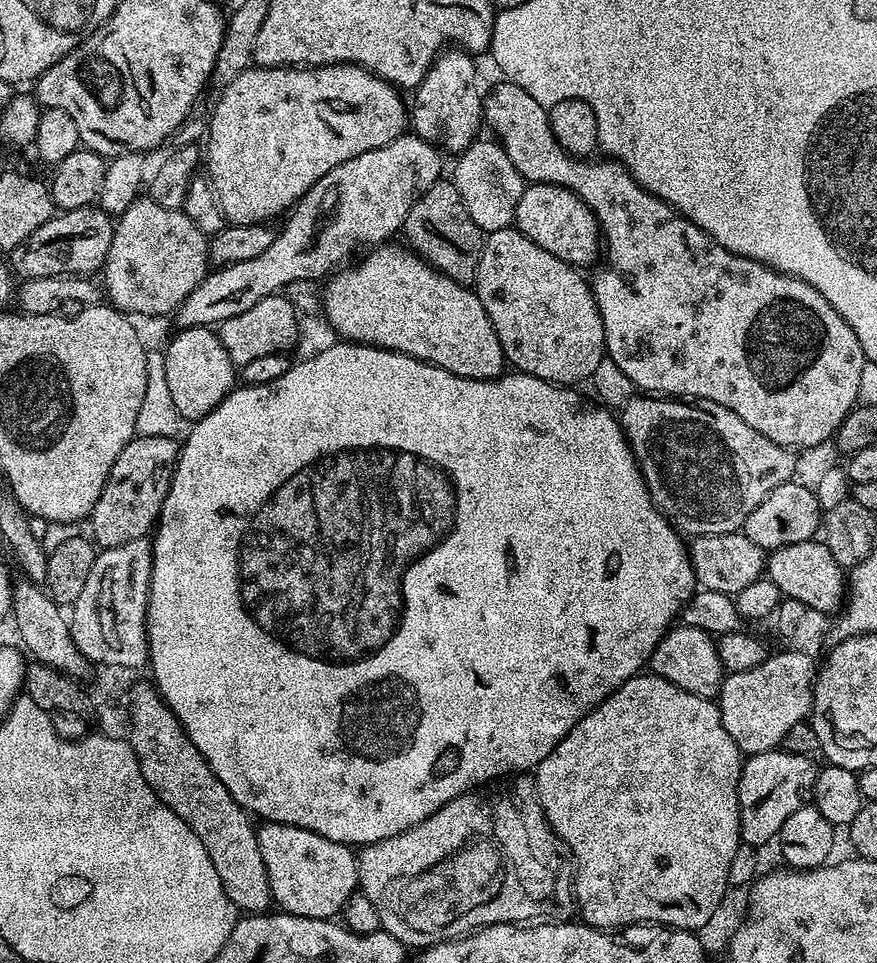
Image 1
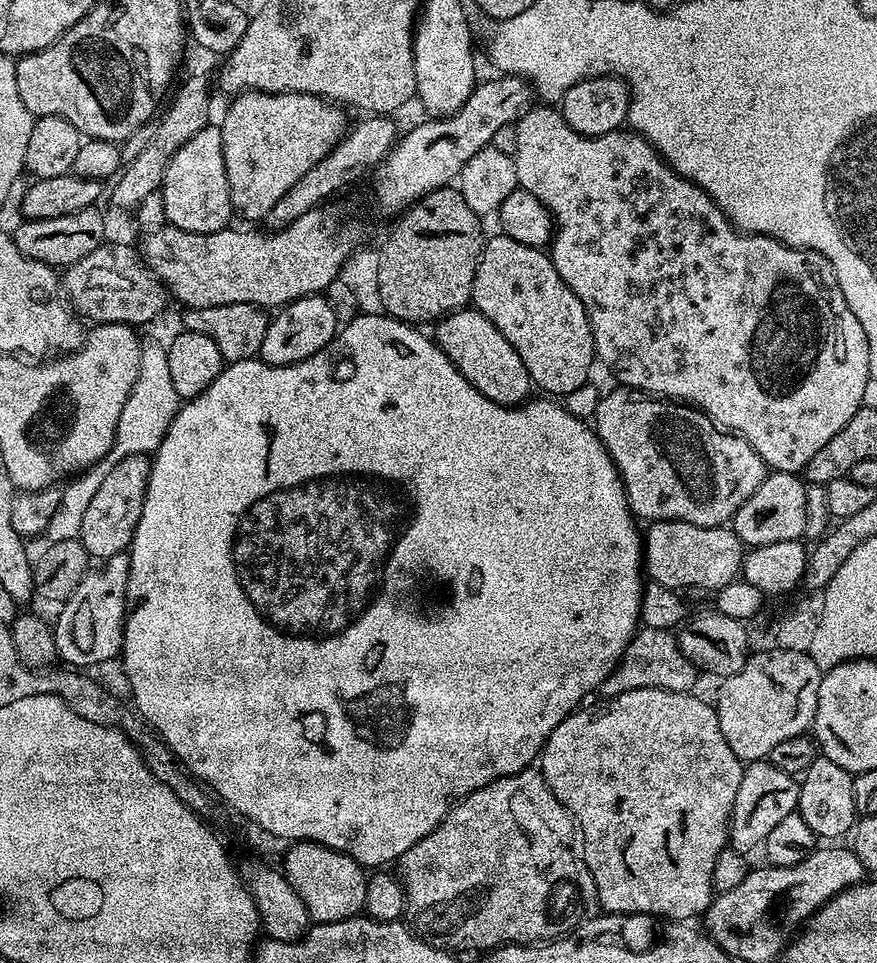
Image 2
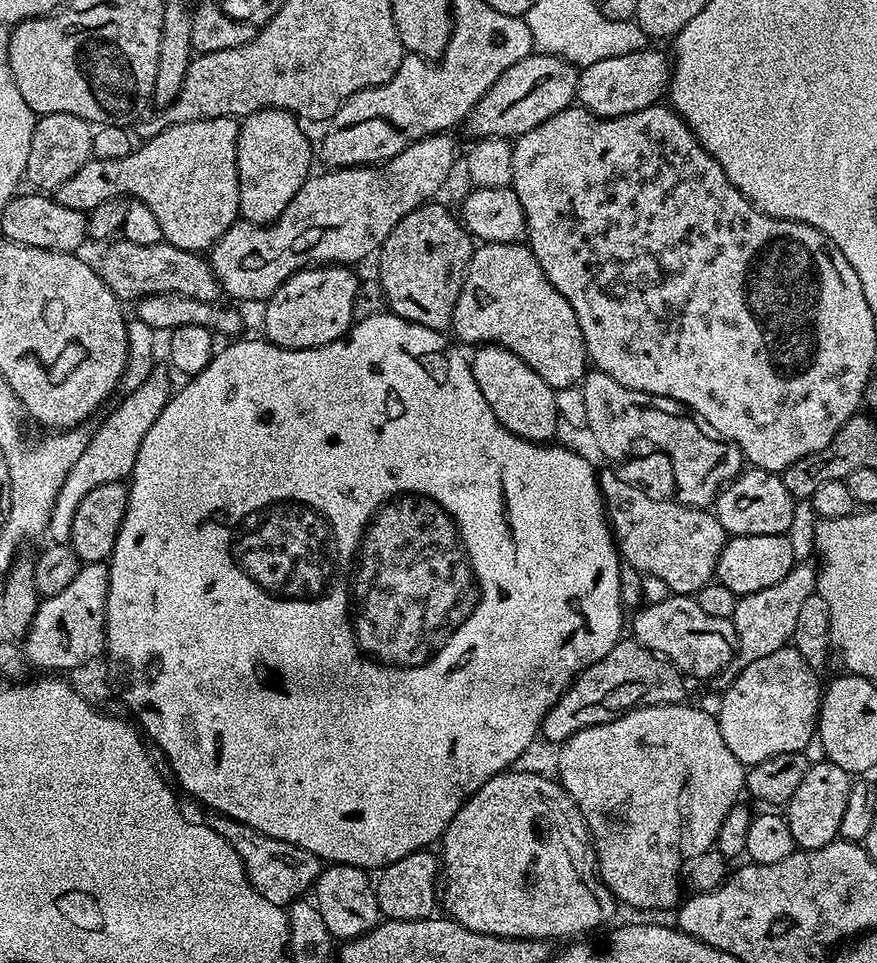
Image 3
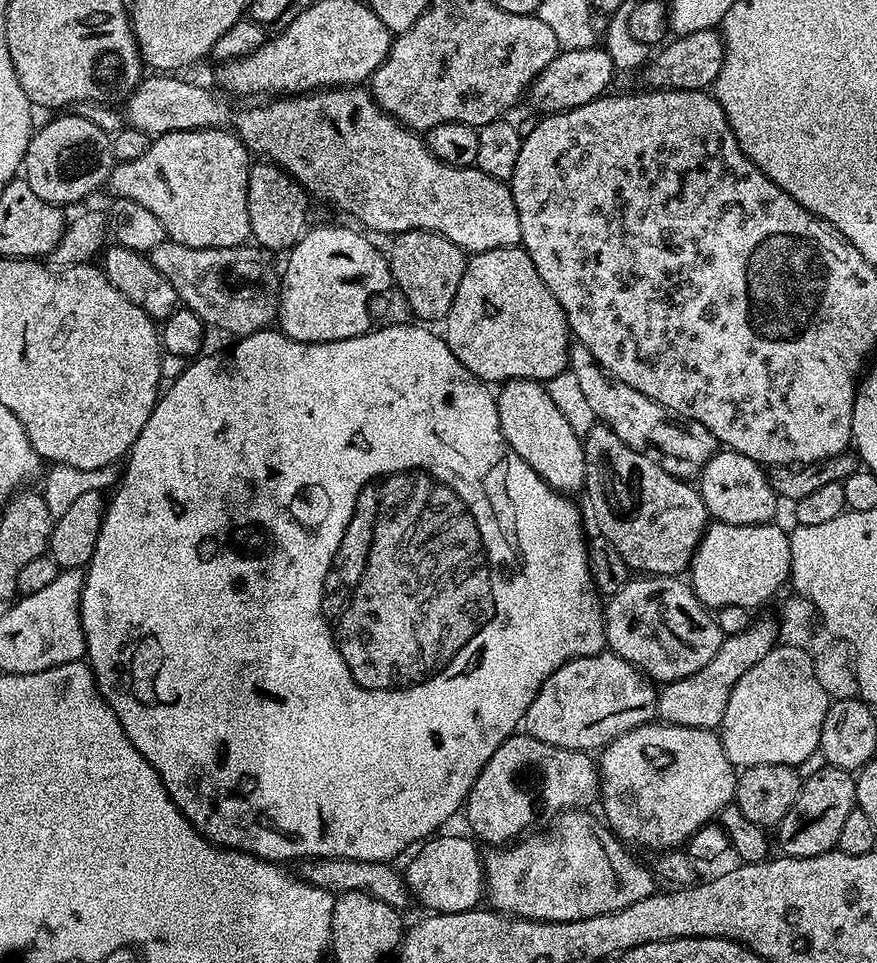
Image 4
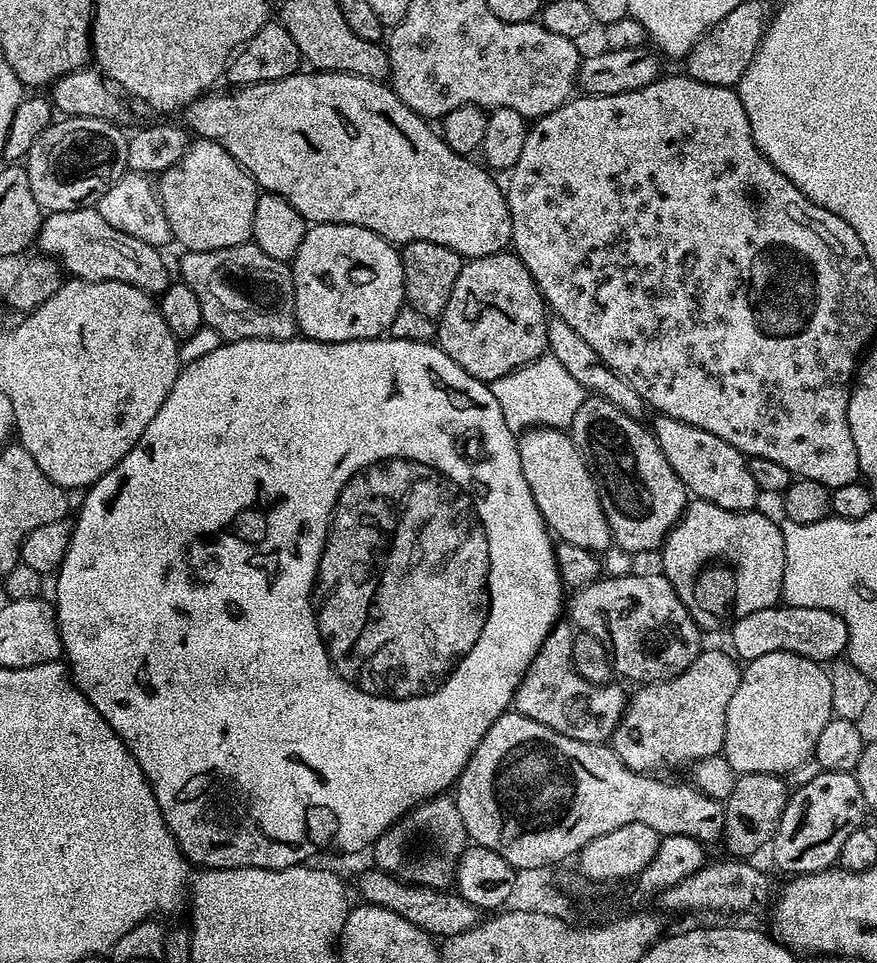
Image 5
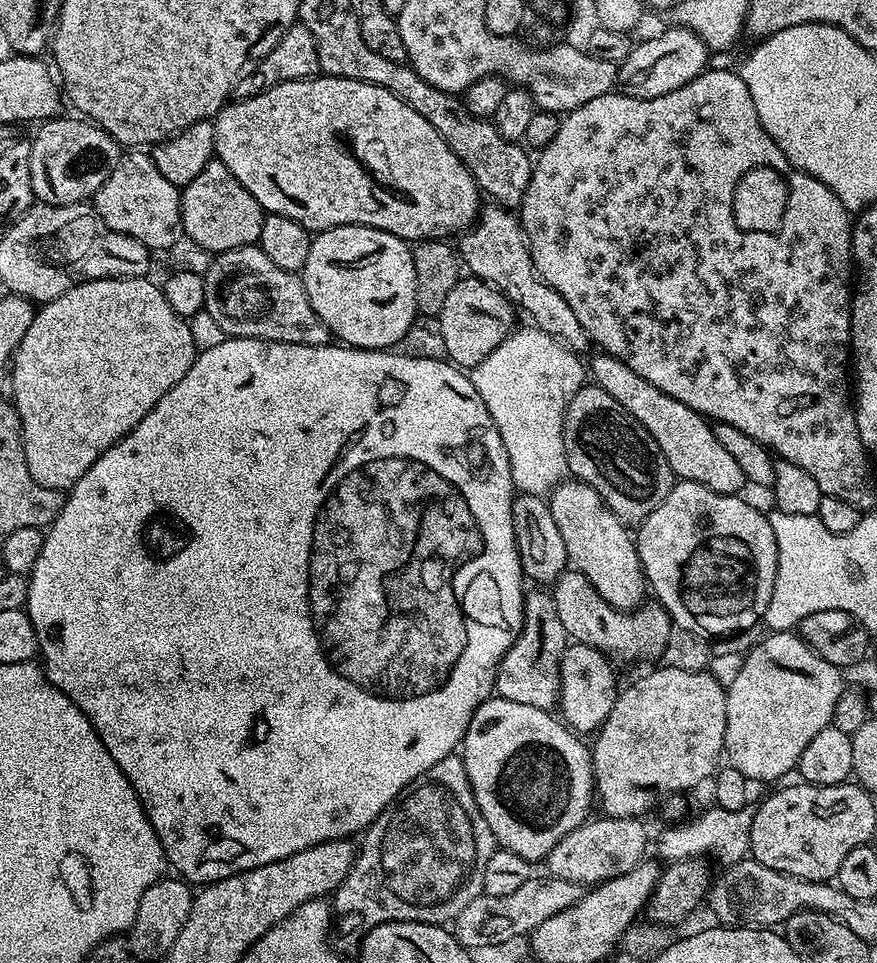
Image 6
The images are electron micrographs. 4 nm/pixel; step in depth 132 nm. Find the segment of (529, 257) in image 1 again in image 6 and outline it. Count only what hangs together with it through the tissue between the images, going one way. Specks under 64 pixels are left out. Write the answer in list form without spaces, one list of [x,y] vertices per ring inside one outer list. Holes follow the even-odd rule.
[[[461,278],[454,290],[450,290],[446,306],[442,306],[438,317],[448,351],[447,359],[464,370],[475,368],[513,331],[517,323],[515,315],[512,301],[492,285],[484,280]]]

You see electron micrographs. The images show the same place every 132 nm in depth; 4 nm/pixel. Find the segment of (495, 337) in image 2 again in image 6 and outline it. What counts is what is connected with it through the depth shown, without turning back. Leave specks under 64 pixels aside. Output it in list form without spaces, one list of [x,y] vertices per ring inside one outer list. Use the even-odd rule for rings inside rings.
[[[575,478],[565,479],[557,484],[547,497],[546,503],[550,514],[554,514],[554,523],[558,526],[558,531],[562,534],[569,565],[585,576],[590,586],[598,590],[598,594],[611,608],[639,608],[646,596],[644,568],[640,565],[636,553],[633,533],[624,521],[612,513],[589,484],[583,484]]]

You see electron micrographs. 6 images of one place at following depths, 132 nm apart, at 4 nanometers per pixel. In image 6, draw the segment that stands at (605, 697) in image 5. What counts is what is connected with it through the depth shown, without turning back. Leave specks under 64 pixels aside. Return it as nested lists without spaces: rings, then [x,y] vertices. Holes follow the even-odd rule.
[[[529,591],[524,597],[524,621],[512,649],[496,669],[494,692],[510,702],[552,710],[560,698],[560,663],[570,641],[566,626],[558,619],[558,606],[554,606],[551,591],[536,591],[540,592]]]

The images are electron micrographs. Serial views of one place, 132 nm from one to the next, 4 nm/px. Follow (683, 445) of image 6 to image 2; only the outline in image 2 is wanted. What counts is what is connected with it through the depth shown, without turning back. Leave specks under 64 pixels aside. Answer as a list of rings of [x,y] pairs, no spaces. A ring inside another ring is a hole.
[[[769,471],[764,481],[742,502],[730,521],[730,527],[746,546],[757,548],[770,542],[800,540],[805,535],[807,522],[807,487],[794,472]]]

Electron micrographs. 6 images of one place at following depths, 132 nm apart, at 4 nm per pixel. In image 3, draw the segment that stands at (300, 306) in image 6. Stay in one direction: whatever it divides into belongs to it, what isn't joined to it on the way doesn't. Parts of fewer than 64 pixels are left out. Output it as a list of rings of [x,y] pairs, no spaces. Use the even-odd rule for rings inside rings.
[[[122,238],[105,248],[108,249],[98,263],[98,271],[106,286],[122,302],[136,302],[141,296],[154,294],[182,294],[186,298],[213,302],[221,299],[220,283],[216,281],[211,263],[203,255],[163,242],[154,246],[134,246],[134,242]]]

